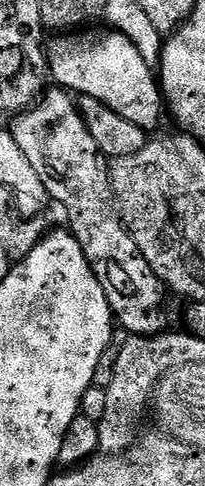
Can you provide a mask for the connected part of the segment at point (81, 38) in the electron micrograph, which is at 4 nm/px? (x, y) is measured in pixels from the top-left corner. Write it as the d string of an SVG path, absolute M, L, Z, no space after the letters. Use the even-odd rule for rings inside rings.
M112 29L104 30L59 35L50 40L45 49L48 74L62 90L94 97L119 117L134 122L147 133L152 132L153 123L160 121L165 109L158 78L129 38Z

